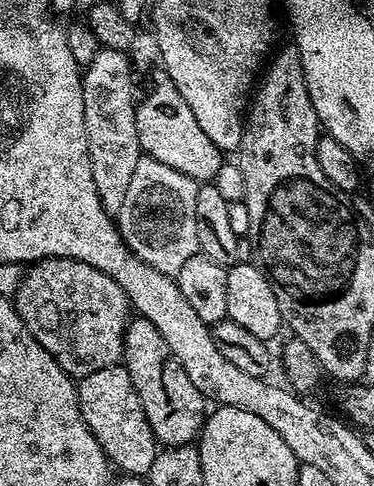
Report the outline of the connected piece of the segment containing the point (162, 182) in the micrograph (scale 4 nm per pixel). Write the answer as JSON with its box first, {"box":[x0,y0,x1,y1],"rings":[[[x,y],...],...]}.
{"box":[116,158,199,276],"rings":[[[143,158],[136,164],[124,208],[116,216],[116,225],[130,251],[160,272],[177,276],[193,254],[199,253],[196,236],[196,196],[199,183],[160,164],[155,158]]]}

